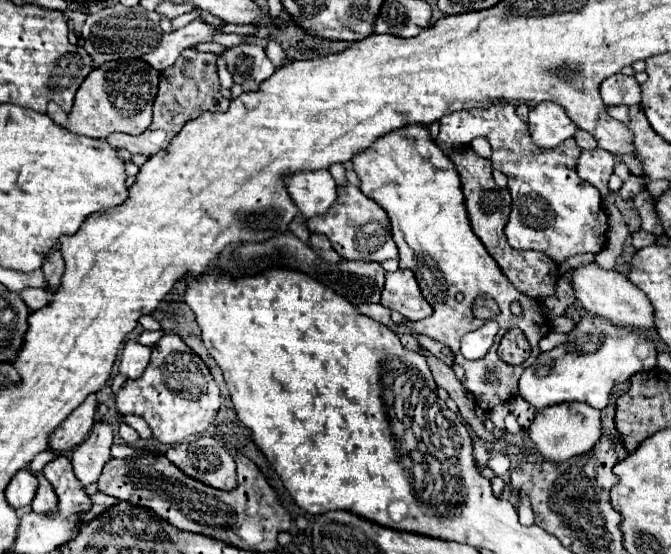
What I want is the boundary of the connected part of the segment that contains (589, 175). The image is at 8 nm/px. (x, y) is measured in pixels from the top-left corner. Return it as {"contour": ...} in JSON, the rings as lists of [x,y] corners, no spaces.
{"contour":[[[602,148],[582,150],[578,158],[578,176],[584,182],[596,186],[601,196],[609,194],[608,180],[612,172],[614,172],[614,156],[610,152],[604,152]]]}

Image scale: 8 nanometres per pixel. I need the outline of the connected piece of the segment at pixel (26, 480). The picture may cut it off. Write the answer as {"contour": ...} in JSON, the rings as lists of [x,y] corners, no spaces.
{"contour":[[[20,470],[14,474],[10,484],[6,486],[6,502],[12,508],[22,508],[32,502],[36,488],[38,488],[38,480],[30,472]]]}

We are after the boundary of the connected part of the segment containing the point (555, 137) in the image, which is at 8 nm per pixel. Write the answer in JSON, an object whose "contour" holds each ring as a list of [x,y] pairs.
{"contour":[[[554,102],[536,104],[530,110],[528,128],[530,136],[536,144],[540,144],[540,148],[556,148],[560,142],[572,138],[578,130],[576,124],[572,124],[568,118],[566,110]]]}

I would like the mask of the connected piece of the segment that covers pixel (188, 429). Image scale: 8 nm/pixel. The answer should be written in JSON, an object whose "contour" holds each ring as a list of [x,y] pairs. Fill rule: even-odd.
{"contour":[[[176,334],[162,336],[158,346],[152,348],[152,358],[144,374],[136,380],[128,378],[124,386],[116,392],[116,410],[122,416],[126,414],[142,416],[152,428],[154,438],[160,440],[162,444],[178,444],[190,436],[202,436],[202,432],[212,424],[220,408],[220,390],[216,382],[212,378],[210,380],[200,378],[200,382],[196,382],[196,368],[190,370],[190,360],[186,370],[180,368],[182,364],[178,366],[170,364],[166,368],[164,350],[170,350],[170,344],[174,344],[172,350],[190,350],[186,346],[180,346],[178,338],[180,336]]]}

